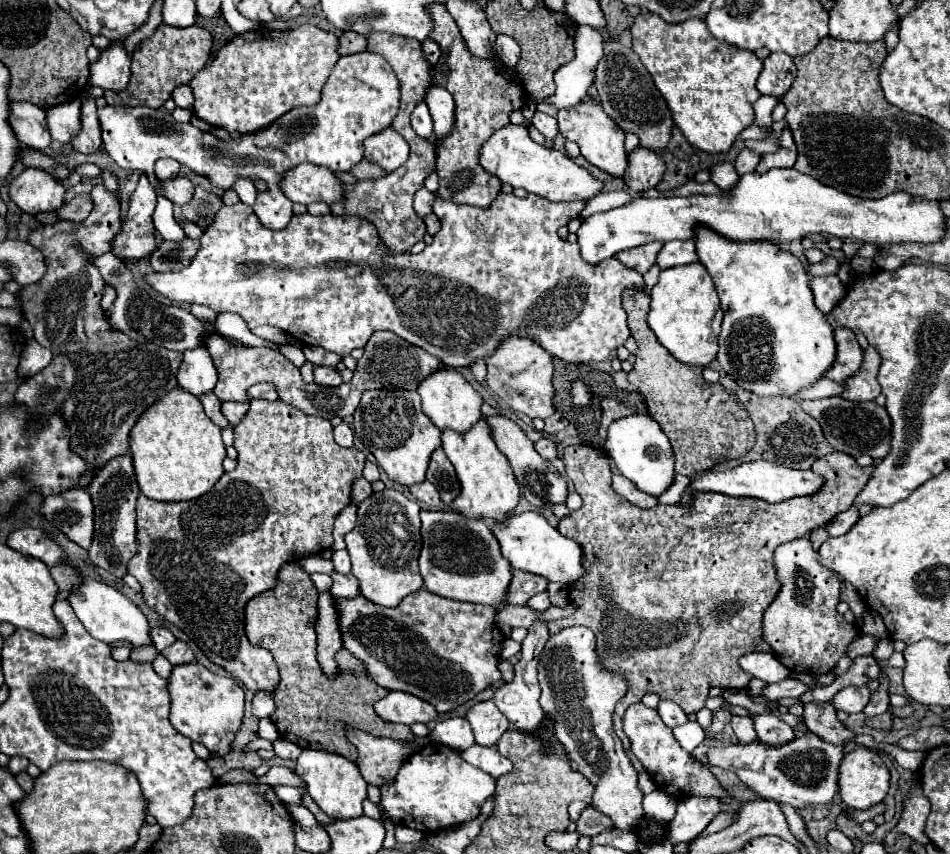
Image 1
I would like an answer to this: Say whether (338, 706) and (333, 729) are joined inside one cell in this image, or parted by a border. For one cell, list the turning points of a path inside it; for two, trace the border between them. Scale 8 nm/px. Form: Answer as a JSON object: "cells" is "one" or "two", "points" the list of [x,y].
{"cells":"one","points":[[331,716]]}

